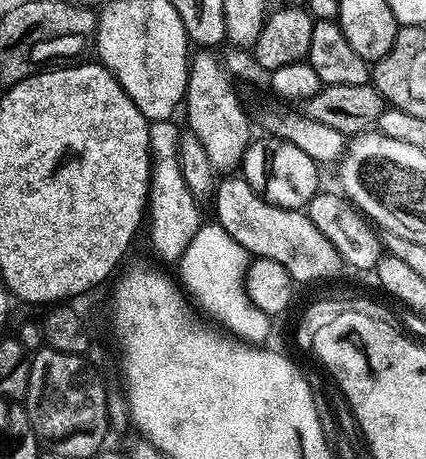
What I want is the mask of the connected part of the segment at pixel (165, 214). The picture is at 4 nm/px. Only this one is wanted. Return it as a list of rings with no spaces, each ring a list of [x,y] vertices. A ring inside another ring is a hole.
[[[157,120],[150,124],[149,142],[151,152],[151,170],[150,170],[150,193],[147,196],[148,203],[148,228],[150,224],[150,236],[155,250],[166,260],[176,262],[181,259],[182,254],[188,242],[195,237],[196,230],[201,228],[202,218],[200,218],[201,209],[191,196],[191,191],[185,185],[184,176],[180,171],[178,158],[178,146],[181,141],[182,132],[174,124],[175,121]]]

